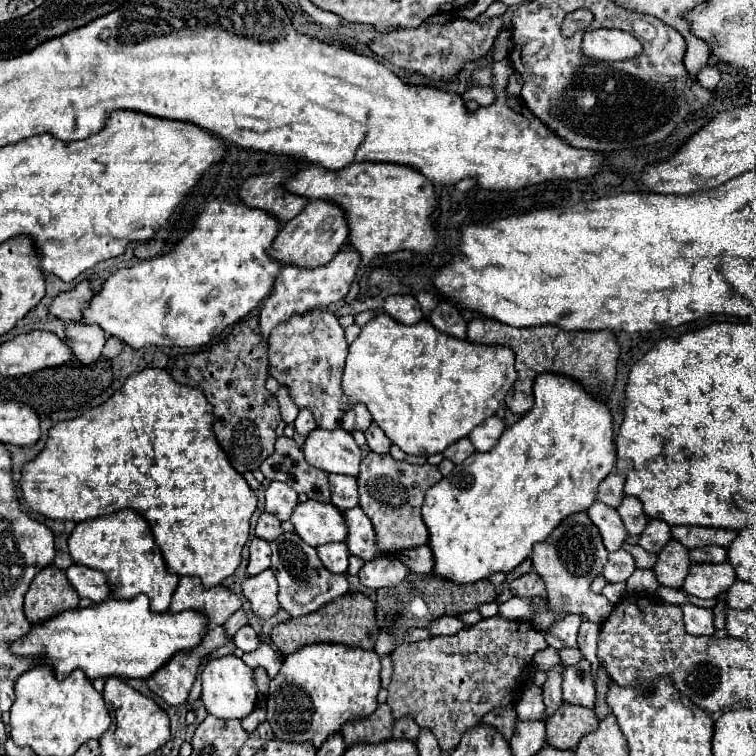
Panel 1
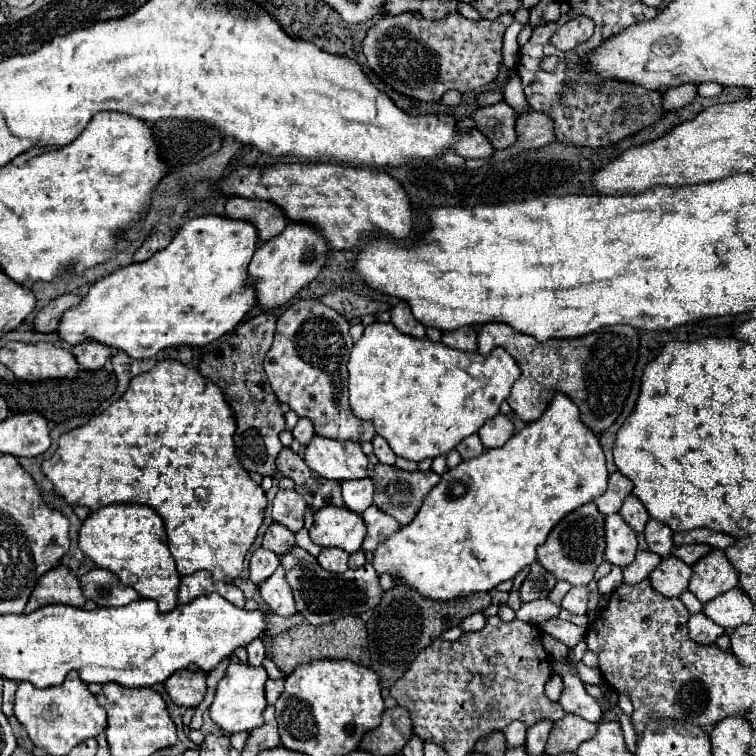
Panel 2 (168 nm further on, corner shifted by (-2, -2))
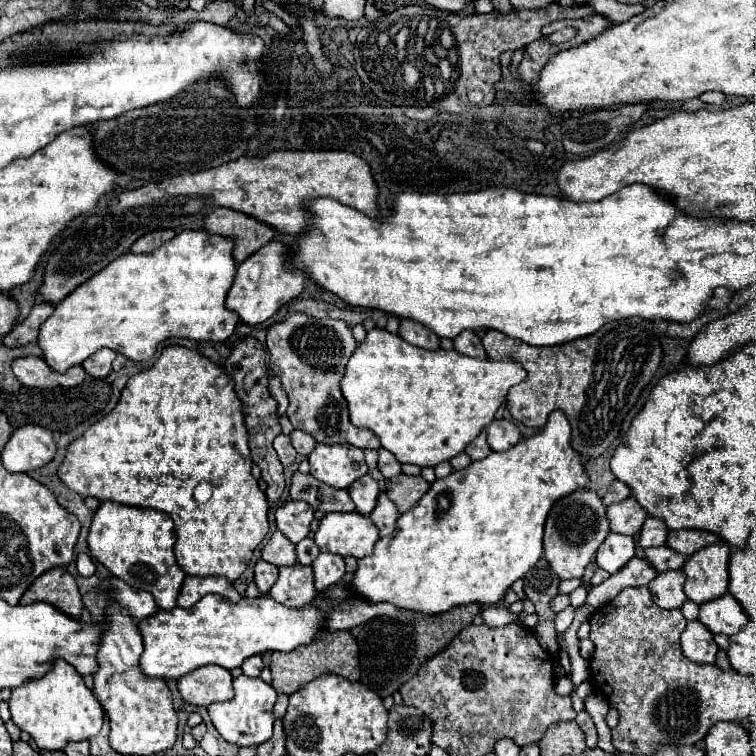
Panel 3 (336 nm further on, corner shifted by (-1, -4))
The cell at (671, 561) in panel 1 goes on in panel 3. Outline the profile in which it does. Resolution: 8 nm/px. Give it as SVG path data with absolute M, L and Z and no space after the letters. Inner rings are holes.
M664 571L658 573L656 579L648 585L654 603L662 609L676 609L682 607L686 601L684 595L684 571Z

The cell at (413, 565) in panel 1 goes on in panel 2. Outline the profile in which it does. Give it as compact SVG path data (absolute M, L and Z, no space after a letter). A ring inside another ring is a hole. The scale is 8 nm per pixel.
M375 505L365 509L365 513L361 517L363 517L365 527L367 527L367 535L363 539L361 551L375 553L377 545L385 543L385 539L391 537L393 533L397 533L397 529L399 529L399 523L393 517L389 517L387 513L379 511Z

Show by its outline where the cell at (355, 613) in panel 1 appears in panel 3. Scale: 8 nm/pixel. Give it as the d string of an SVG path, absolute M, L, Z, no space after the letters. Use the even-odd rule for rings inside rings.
M324 631L324 635L318 635L314 643L302 645L296 651L272 653L270 671L272 671L272 687L276 689L276 693L284 693L288 697L296 693L300 687L304 687L304 683L310 683L312 679L320 675L328 675L328 673L340 675L348 681L358 681L360 677L358 645L348 631Z

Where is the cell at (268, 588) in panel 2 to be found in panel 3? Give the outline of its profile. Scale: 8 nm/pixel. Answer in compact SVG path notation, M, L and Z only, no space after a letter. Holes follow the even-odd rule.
M280 567L280 577L268 595L286 607L302 607L304 603L310 603L316 597L312 567Z

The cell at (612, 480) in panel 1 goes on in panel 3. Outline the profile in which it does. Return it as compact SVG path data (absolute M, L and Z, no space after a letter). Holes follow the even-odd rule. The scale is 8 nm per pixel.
M614 481L608 489L608 493L602 497L602 503L604 505L612 505L612 503L618 503L618 501L624 501L630 497L630 487L626 487L622 481Z

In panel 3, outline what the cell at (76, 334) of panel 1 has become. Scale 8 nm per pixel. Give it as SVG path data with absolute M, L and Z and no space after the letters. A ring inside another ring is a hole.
M100 349L96 351L94 355L90 355L86 361L84 361L84 369L88 375L92 375L94 379L104 379L110 371L112 371L112 361L114 361L116 353L114 351L108 351L108 349Z

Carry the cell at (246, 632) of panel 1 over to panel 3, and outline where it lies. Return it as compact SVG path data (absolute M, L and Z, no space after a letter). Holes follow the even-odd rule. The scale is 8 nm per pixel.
M256 655L256 657L248 657L244 663L242 663L242 671L246 677L258 677L260 671L262 671L264 663L262 663L262 657Z

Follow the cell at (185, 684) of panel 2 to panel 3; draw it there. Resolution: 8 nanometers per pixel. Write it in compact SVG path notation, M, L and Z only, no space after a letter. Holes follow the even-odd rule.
M200 667L180 677L178 691L190 705L208 707L214 701L228 701L234 697L232 675L224 667Z

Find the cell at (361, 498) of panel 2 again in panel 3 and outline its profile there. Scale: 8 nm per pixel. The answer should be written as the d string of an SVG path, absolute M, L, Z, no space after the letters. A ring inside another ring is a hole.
M372 475L360 477L356 483L352 483L352 487L348 491L356 503L356 511L362 515L370 515L372 509L376 507L376 499L380 493L380 487L374 481L374 477Z

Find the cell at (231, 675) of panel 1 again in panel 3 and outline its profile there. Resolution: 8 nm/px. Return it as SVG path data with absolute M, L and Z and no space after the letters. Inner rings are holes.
M240 675L234 679L234 699L224 701L224 703L212 703L208 707L210 719L218 733L222 735L224 741L236 745L236 747L246 747L246 745L260 745L272 737L272 727L274 727L274 703L276 703L276 691L264 683L260 677L252 679L246 675Z

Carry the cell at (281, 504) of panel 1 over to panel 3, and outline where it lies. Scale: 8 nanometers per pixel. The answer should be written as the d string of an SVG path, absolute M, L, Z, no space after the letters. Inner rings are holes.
M288 501L276 509L276 525L292 543L300 543L310 533L310 523L314 519L312 507L304 501Z

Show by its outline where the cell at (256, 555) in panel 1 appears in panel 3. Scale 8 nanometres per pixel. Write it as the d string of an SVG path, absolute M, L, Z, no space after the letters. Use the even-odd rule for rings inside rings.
M266 561L256 563L254 581L256 581L262 595L266 595L270 591L270 587L274 585L276 579L278 579L278 567L272 567L272 563L266 563Z

